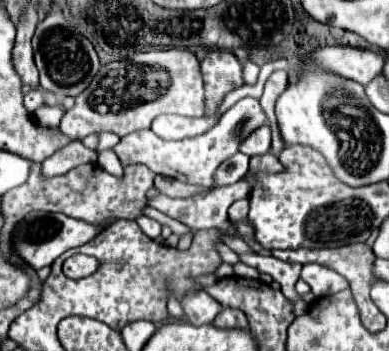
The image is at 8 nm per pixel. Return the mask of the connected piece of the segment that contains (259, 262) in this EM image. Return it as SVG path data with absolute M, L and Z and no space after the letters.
M248 253L248 255L240 255L242 263L258 269L260 273L268 273L274 277L274 281L278 281L282 285L282 293L286 299L290 299L294 303L294 315L300 317L304 315L304 311L308 309L308 303L302 299L302 295L298 295L294 291L294 283L300 279L300 265L298 263L286 263L280 261L276 257L266 257L266 255L258 255L258 253Z

